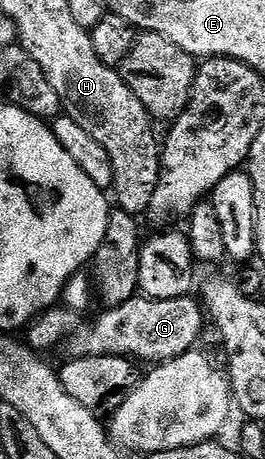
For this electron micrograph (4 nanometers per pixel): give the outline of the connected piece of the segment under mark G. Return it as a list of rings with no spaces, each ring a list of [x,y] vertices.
[[[136,295],[129,303],[121,303],[121,307],[103,311],[96,321],[82,324],[66,340],[66,356],[71,359],[130,357],[150,363],[171,361],[196,348],[195,340],[203,329],[203,321],[205,323],[204,310],[194,296],[152,301],[149,297]]]

